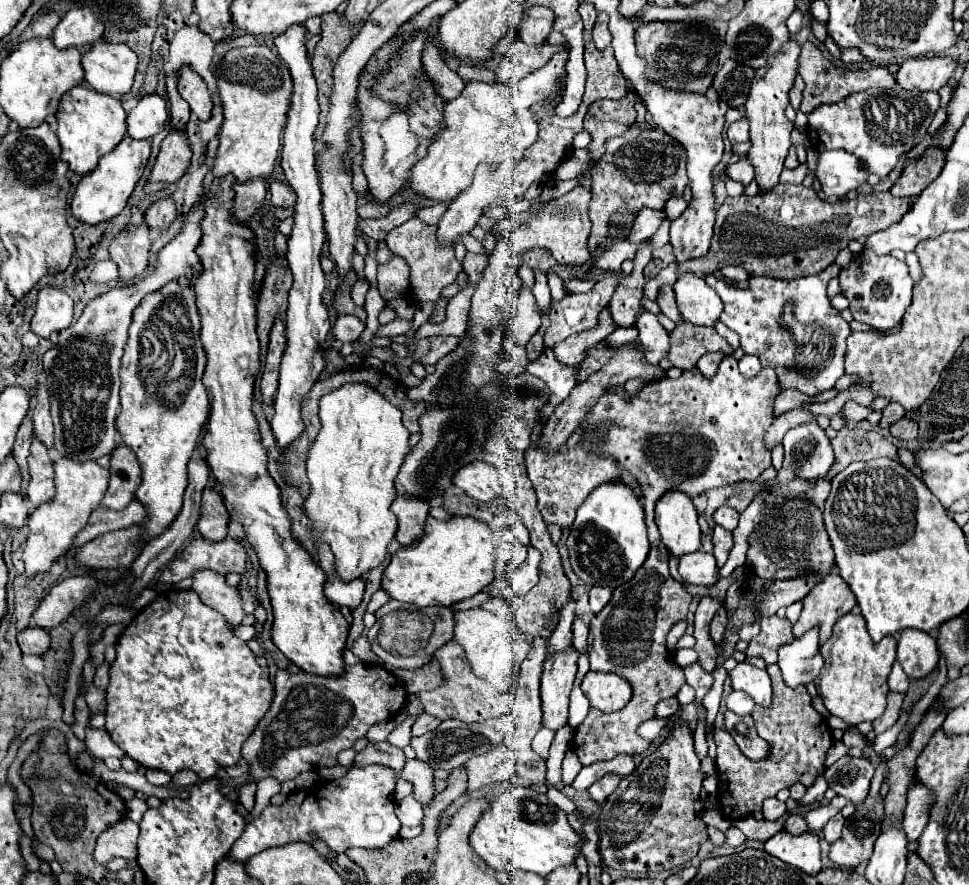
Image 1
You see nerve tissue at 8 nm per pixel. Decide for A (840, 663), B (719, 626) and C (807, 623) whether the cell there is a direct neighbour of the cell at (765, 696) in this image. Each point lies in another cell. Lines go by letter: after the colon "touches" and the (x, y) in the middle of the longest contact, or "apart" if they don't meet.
A: apart
B: apart
C: apart

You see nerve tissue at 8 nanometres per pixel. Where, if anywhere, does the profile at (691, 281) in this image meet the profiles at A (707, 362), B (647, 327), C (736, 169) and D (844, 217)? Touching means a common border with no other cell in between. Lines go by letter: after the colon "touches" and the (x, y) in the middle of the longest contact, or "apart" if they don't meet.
A: apart
B: apart
C: apart
D: touches (693, 273)

